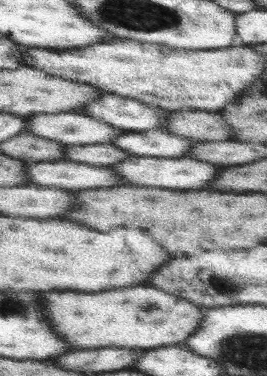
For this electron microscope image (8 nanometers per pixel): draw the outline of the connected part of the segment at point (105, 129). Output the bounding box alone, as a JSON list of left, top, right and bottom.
[25,111,125,145]

